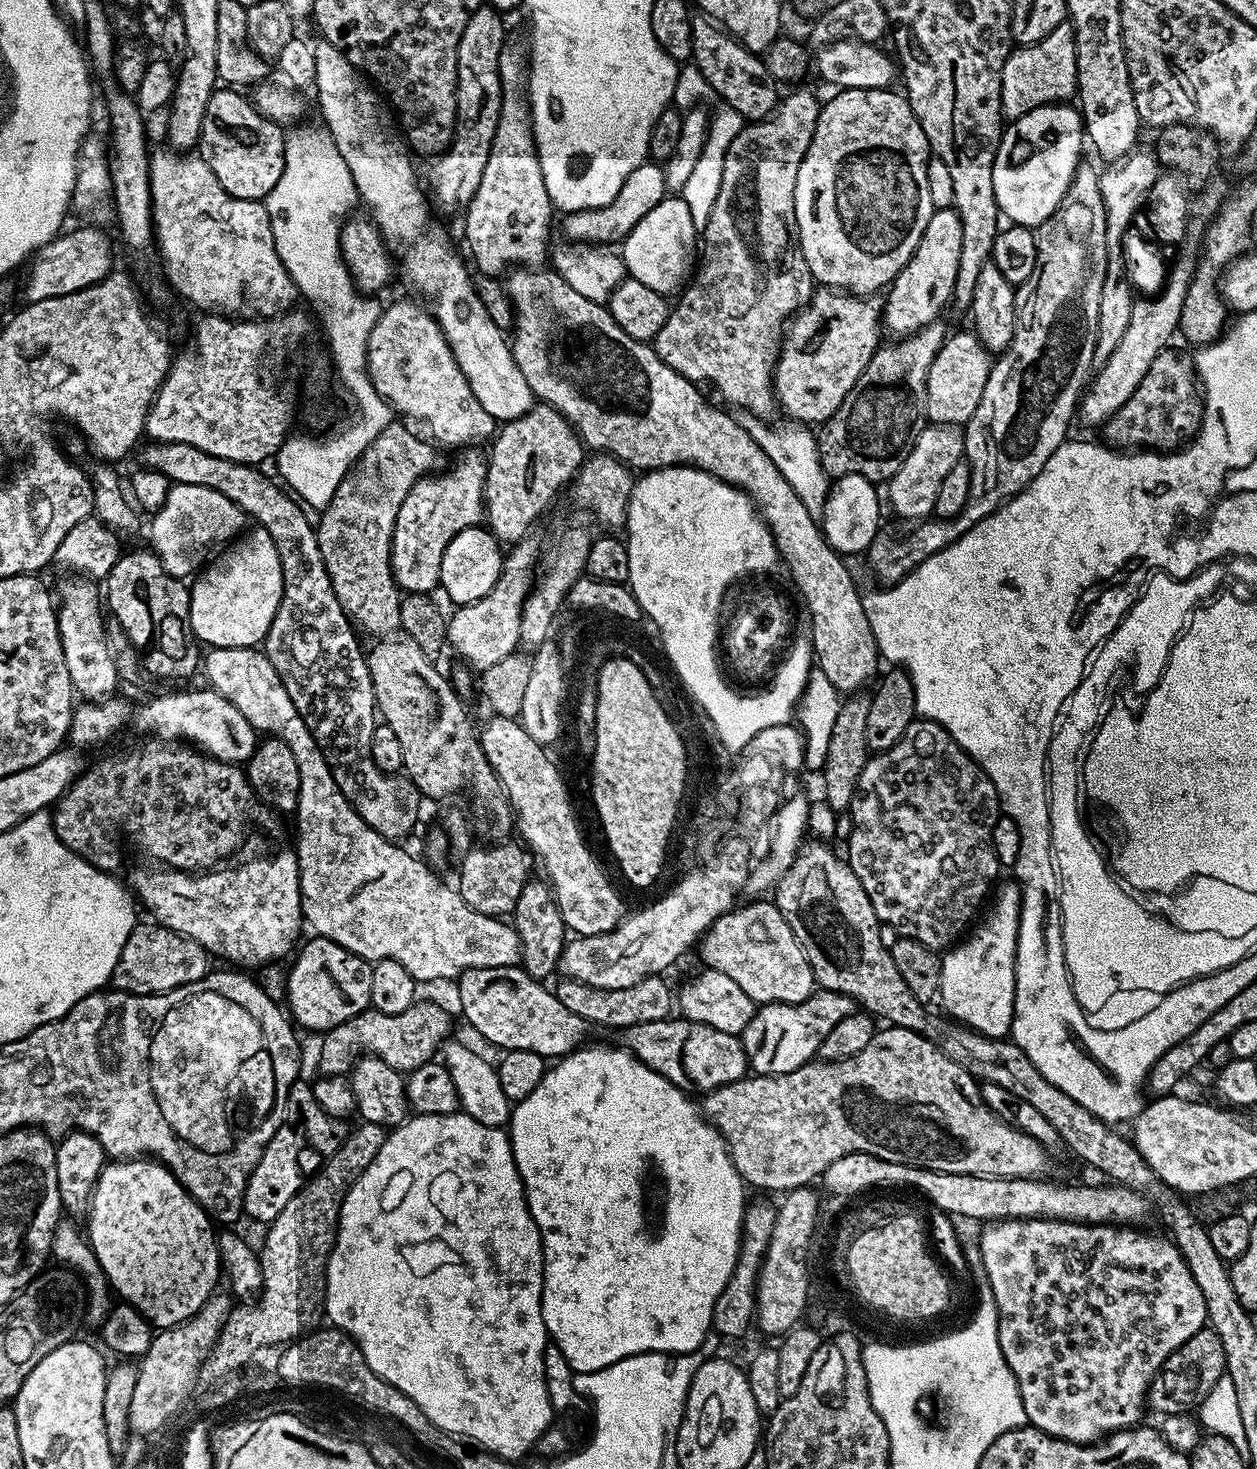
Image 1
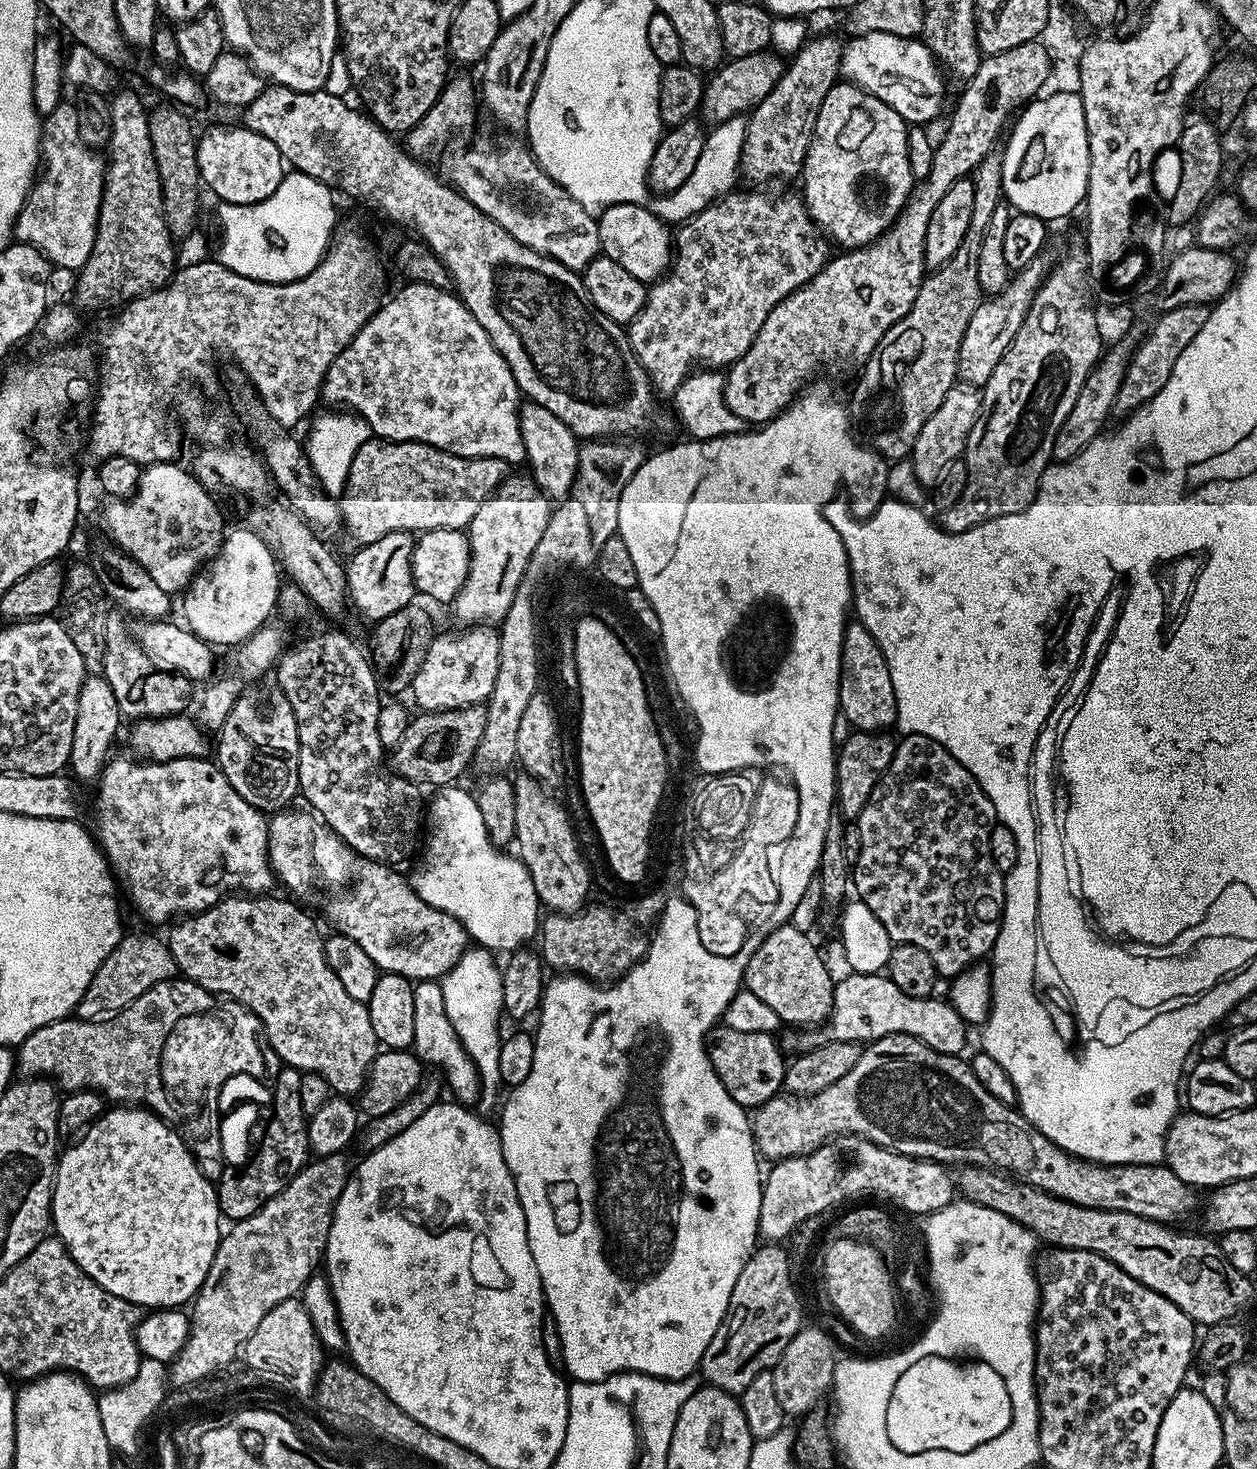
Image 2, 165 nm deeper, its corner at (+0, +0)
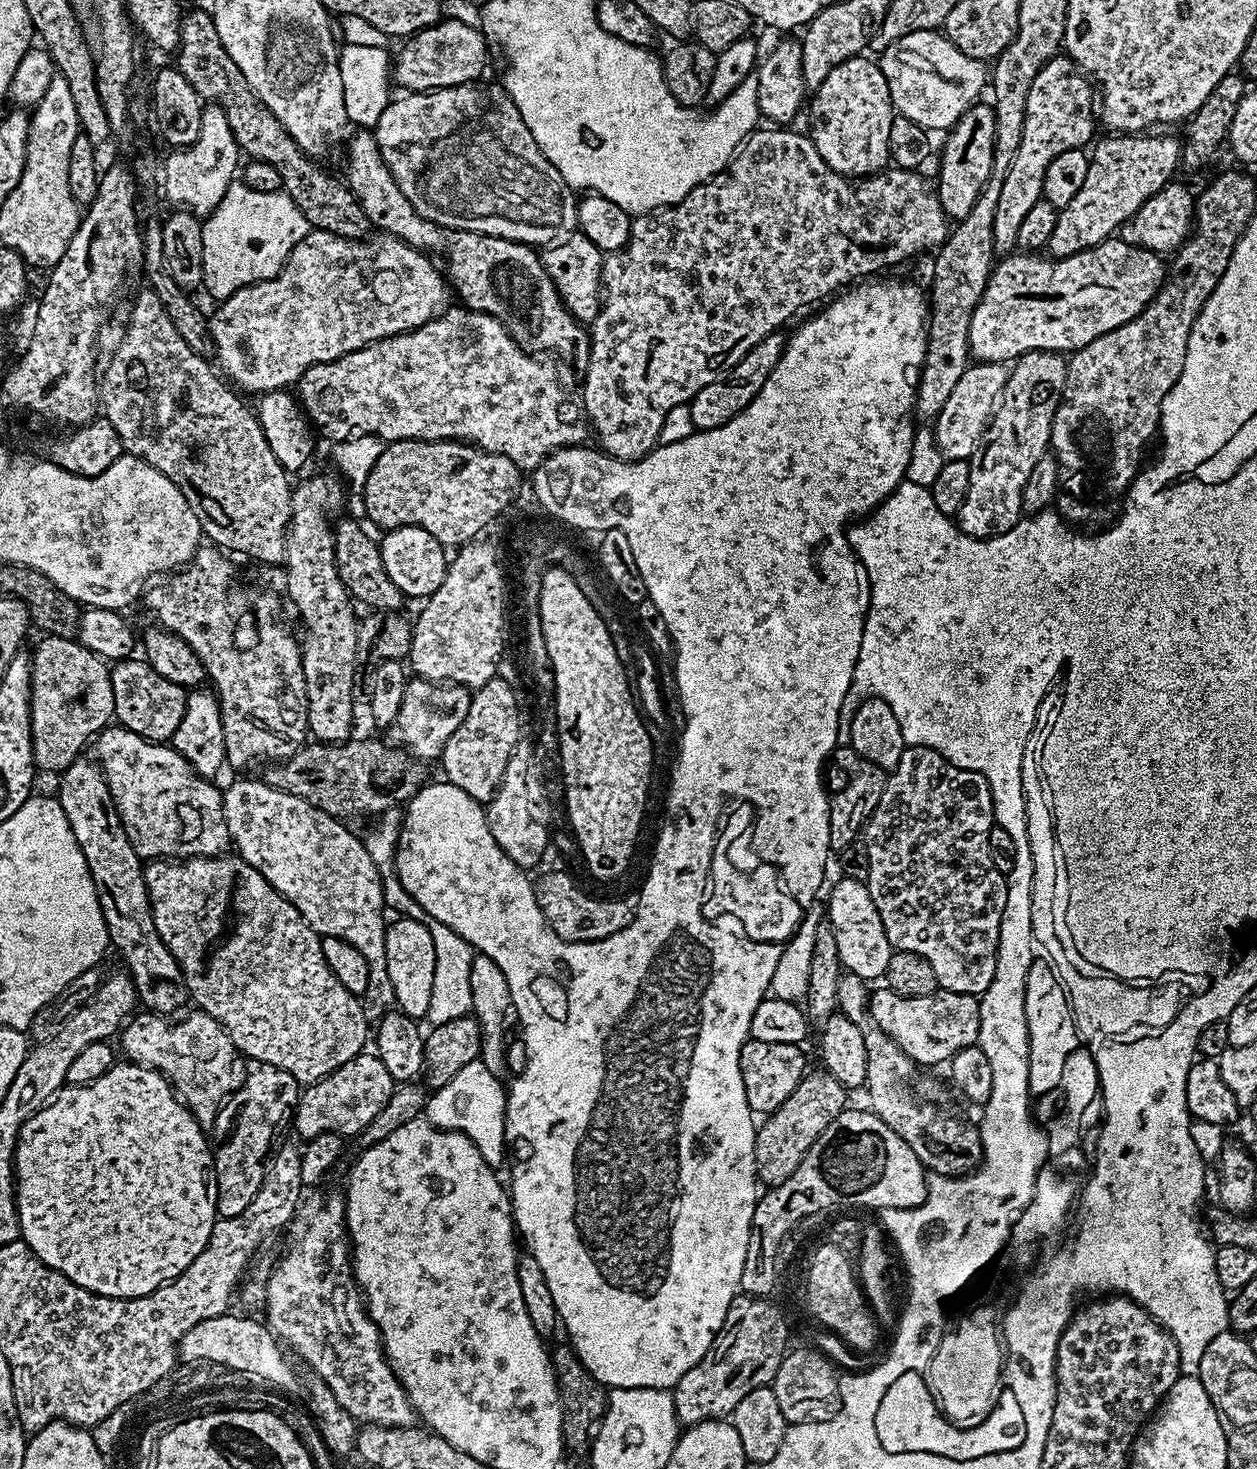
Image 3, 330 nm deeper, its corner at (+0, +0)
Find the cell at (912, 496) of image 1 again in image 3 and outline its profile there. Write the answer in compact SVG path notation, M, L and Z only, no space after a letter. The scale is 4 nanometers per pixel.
M976 362L964 371L962 378L958 378L950 398L946 398L946 406L942 406L934 421L936 446L945 460L971 461L976 455L992 422L992 414L996 410L1000 395L1004 392L1009 371L1009 365L1004 362Z

